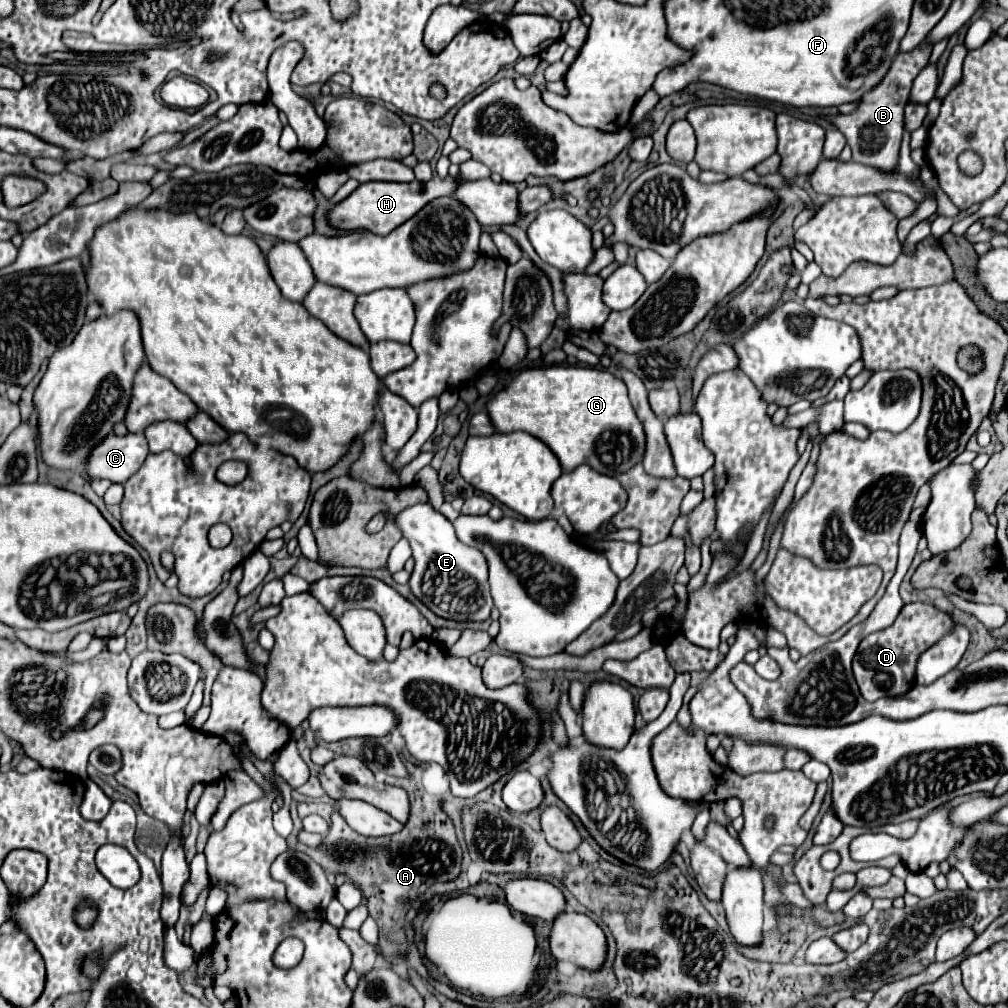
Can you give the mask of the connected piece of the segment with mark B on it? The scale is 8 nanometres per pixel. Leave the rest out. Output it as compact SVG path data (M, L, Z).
M922 41L914 51L898 53L884 81L878 87L874 87L874 91L866 93L866 97L858 103L858 109L854 109L848 115L830 117L830 121L834 121L834 125L844 133L846 143L852 147L852 159L856 163L878 167L878 169L898 167L898 151L904 133L904 107L910 99L912 81L916 79L920 69L928 65L930 53L932 53L932 45L928 41Z

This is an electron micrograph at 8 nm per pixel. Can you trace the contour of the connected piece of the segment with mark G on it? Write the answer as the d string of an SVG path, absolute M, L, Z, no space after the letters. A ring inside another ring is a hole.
M568 363L527 367L486 403L486 411L496 431L500 433L526 431L536 439L540 439L542 443L546 443L550 451L558 457L564 471L570 471L586 463L602 475L616 477L618 473L632 469L634 463L642 461L646 445L644 429L628 401L626 385L622 379L614 377L610 371L600 367Z

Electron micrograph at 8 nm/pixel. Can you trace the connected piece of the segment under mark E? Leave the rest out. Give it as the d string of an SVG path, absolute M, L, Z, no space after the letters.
M414 505L408 507L404 513L398 517L398 525L406 539L412 545L412 557L414 557L414 571L410 575L410 591L414 593L416 599L420 599L434 615L452 619L452 621L486 621L490 617L490 611L494 607L492 597L490 597L490 587L488 587L488 563L486 557L464 543L458 541L452 523L438 511L432 509L432 505Z

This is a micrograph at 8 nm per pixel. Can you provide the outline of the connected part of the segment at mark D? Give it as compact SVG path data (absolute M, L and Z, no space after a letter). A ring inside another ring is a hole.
M908 603L902 607L898 619L876 633L870 633L862 639L858 645L858 651L852 661L854 679L860 687L860 693L866 701L876 701L880 697L896 697L904 695L914 685L914 673L916 673L916 661L918 657L938 641L938 637L944 637L952 629L954 621L948 613L936 609L930 603Z

